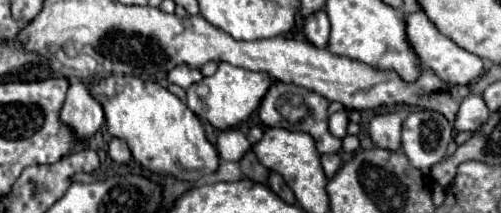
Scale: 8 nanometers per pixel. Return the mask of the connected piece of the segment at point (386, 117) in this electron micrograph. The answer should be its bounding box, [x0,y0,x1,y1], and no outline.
[369,113,401,151]

